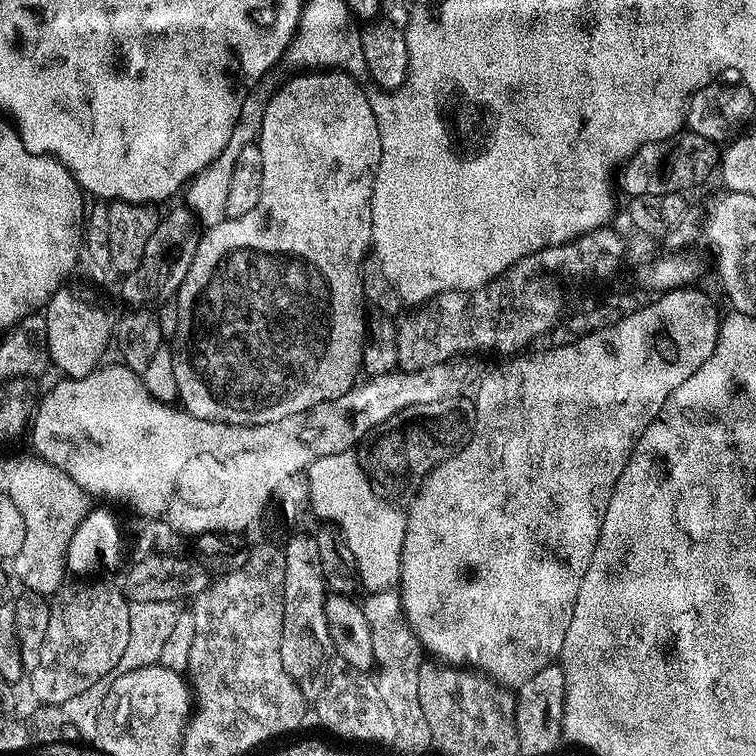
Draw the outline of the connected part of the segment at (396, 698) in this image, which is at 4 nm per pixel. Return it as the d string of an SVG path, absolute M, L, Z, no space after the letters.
M387 588L381 592L368 592L365 597L362 607L366 623L370 625L370 639L374 642L374 679L378 695L394 717L394 726L398 729L396 744L408 752L429 751L432 748L432 735L422 714L422 702L418 699L418 670L422 663L422 649L408 627L408 619L404 617L400 593Z

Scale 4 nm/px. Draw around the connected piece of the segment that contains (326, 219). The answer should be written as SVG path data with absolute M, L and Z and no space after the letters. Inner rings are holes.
M308 70L303 74L296 74L293 80L288 80L277 92L273 91L268 97L268 105L262 114L260 123L260 135L258 137L258 147L262 154L262 190L254 210L250 214L242 214L235 218L225 218L221 224L215 224L213 228L207 229L196 241L196 253L190 262L190 270L186 270L186 278L182 286L176 291L174 305L176 304L176 341L170 344L172 350L172 373L176 383L176 395L183 411L191 416L197 416L199 420L213 420L219 424L237 424L246 428L257 428L263 424L278 422L282 418L290 418L299 412L310 410L327 400L337 400L342 394L346 394L357 383L361 375L361 360L363 358L364 339L366 337L366 301L362 290L362 278L360 269L362 261L369 255L372 246L372 215L370 214L370 198L374 196L374 178L378 174L378 162L382 158L382 138L378 134L378 122L374 118L374 110L368 101L368 92L360 89L358 81L344 70Z

